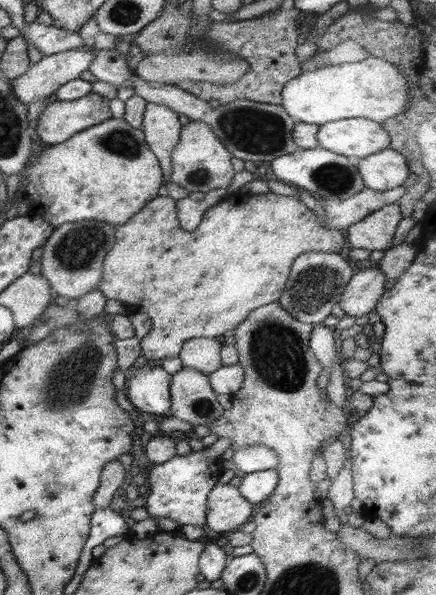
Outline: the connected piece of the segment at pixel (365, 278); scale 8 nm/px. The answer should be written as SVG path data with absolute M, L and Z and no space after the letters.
M378 268L361 269L345 286L339 301L344 314L355 318L366 316L375 309L378 299L385 293L385 276Z

